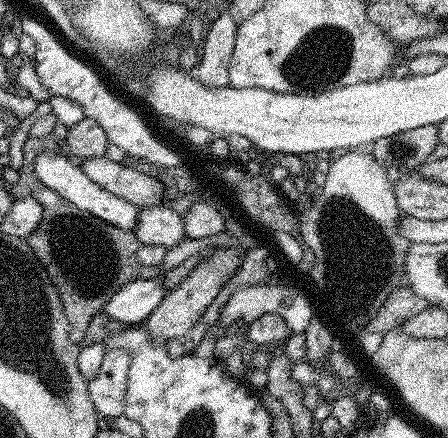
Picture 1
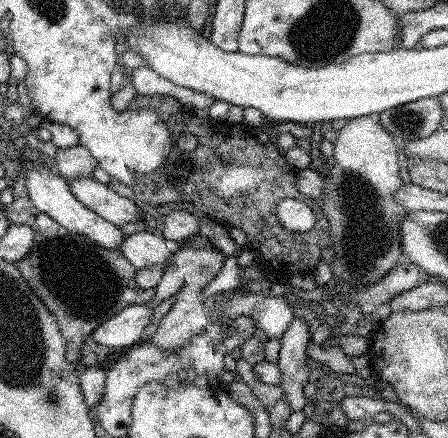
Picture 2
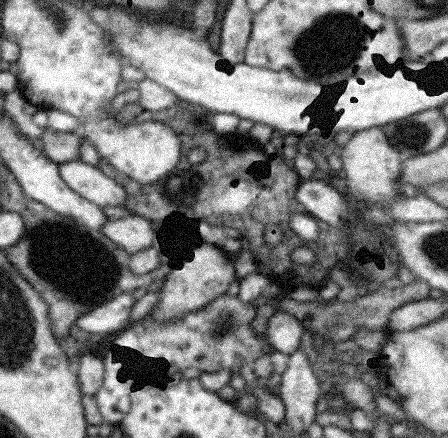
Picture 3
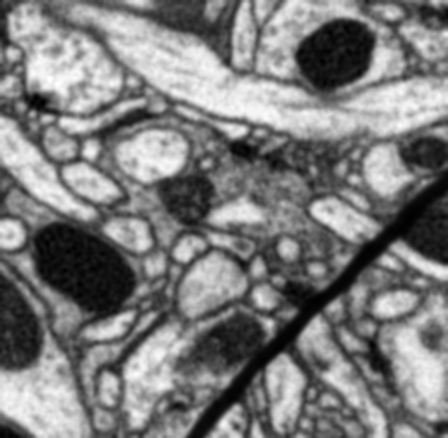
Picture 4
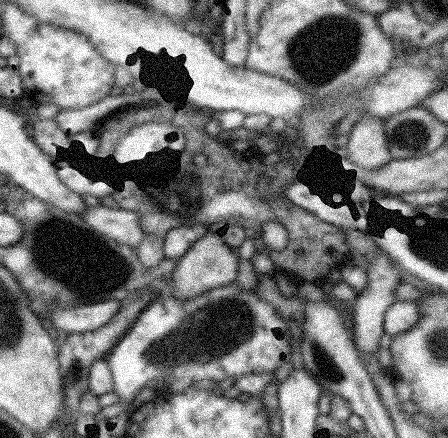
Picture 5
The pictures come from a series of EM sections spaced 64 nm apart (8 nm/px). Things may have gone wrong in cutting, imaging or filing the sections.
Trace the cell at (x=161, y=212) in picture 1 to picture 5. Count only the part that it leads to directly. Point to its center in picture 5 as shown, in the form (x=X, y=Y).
(x=122, y=226)

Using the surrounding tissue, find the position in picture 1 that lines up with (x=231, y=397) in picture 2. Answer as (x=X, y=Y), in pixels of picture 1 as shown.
(x=251, y=397)

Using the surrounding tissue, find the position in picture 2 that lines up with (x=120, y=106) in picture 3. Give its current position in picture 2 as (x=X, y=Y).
(x=113, y=93)

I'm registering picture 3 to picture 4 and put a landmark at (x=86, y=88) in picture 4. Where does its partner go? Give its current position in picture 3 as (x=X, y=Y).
(x=80, y=83)

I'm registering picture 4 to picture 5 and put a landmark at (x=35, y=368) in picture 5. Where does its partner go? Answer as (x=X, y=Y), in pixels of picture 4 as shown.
(x=45, y=378)

